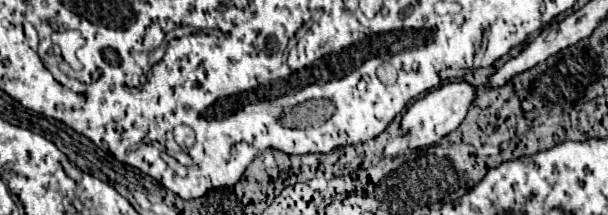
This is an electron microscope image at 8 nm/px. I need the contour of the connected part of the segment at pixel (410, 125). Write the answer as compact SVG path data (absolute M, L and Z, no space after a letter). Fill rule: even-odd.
M456 82L456 84L446 84L438 90L428 92L424 98L416 100L408 112L402 118L402 132L408 136L410 140L410 148L424 148L424 146L432 146L436 144L440 138L444 138L446 134L450 134L452 130L456 130L460 126L460 122L464 120L468 106L474 100L474 88L466 82Z

